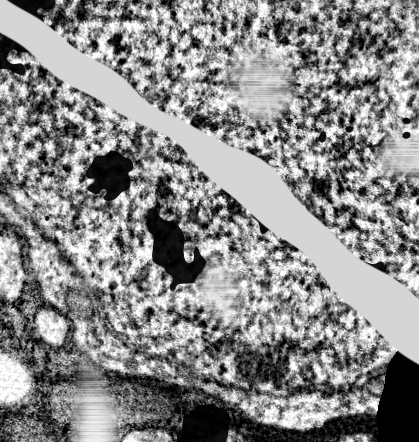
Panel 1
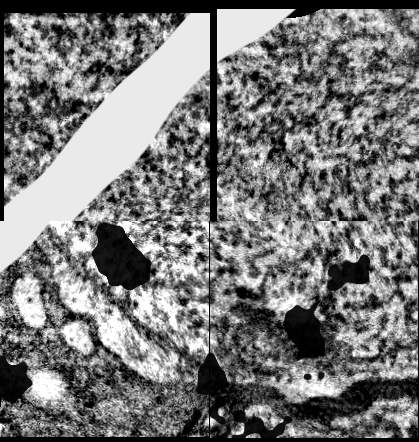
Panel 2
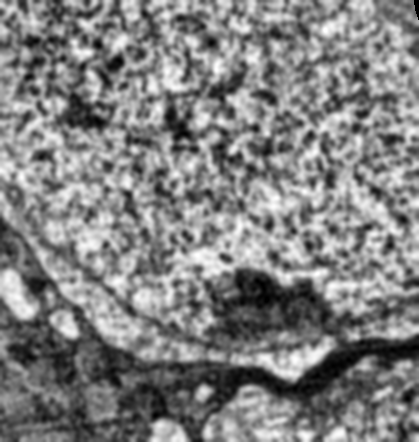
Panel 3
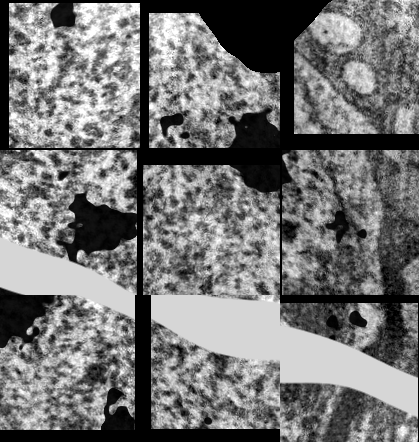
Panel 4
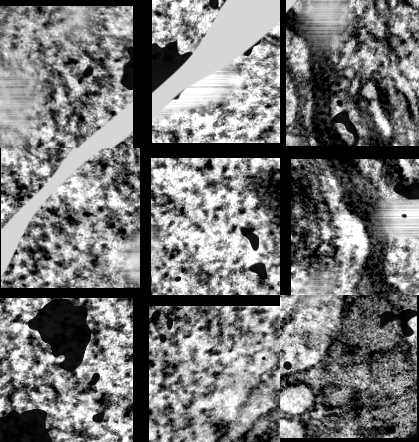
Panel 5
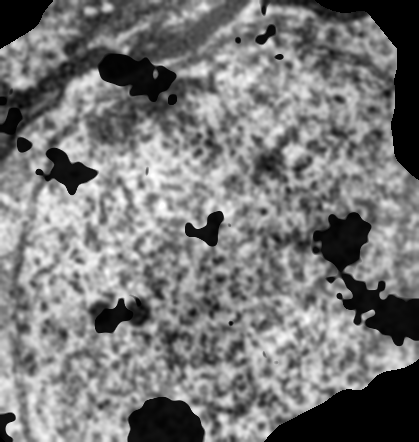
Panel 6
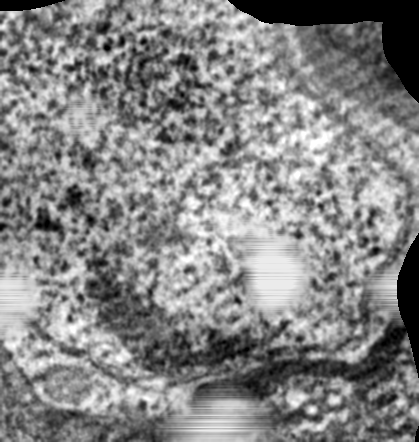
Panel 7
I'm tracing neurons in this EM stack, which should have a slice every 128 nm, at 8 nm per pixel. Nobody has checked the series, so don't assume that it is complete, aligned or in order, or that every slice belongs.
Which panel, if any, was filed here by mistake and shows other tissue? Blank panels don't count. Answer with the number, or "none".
none

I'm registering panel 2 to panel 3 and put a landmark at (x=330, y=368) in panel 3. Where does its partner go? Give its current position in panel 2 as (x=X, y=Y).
(x=325, y=393)

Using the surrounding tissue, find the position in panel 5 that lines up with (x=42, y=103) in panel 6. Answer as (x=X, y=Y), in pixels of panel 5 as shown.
(x=367, y=291)

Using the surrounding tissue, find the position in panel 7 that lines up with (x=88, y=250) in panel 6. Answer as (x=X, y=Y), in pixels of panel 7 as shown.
(x=79, y=281)

